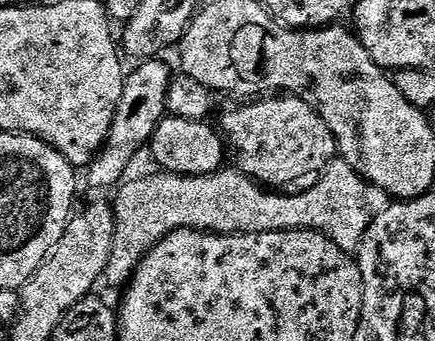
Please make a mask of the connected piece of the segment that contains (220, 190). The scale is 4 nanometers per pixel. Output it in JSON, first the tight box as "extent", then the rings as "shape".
{"extent":[104,159,391,286],"shape":[[[341,159],[316,178],[317,185],[305,189],[302,193],[293,193],[288,197],[285,191],[270,191],[266,186],[256,182],[252,177],[245,176],[240,171],[225,173],[218,171],[208,173],[205,177],[182,177],[176,173],[158,172],[158,177],[145,177],[142,181],[126,180],[120,186],[115,212],[117,214],[117,231],[113,254],[109,266],[105,268],[104,280],[113,285],[128,286],[132,276],[137,271],[142,259],[150,253],[168,233],[177,229],[200,229],[206,233],[283,233],[290,229],[311,229],[314,233],[322,233],[331,239],[345,253],[356,254],[361,245],[367,227],[391,204],[388,193],[378,185],[365,180],[356,168],[344,165]]]}

